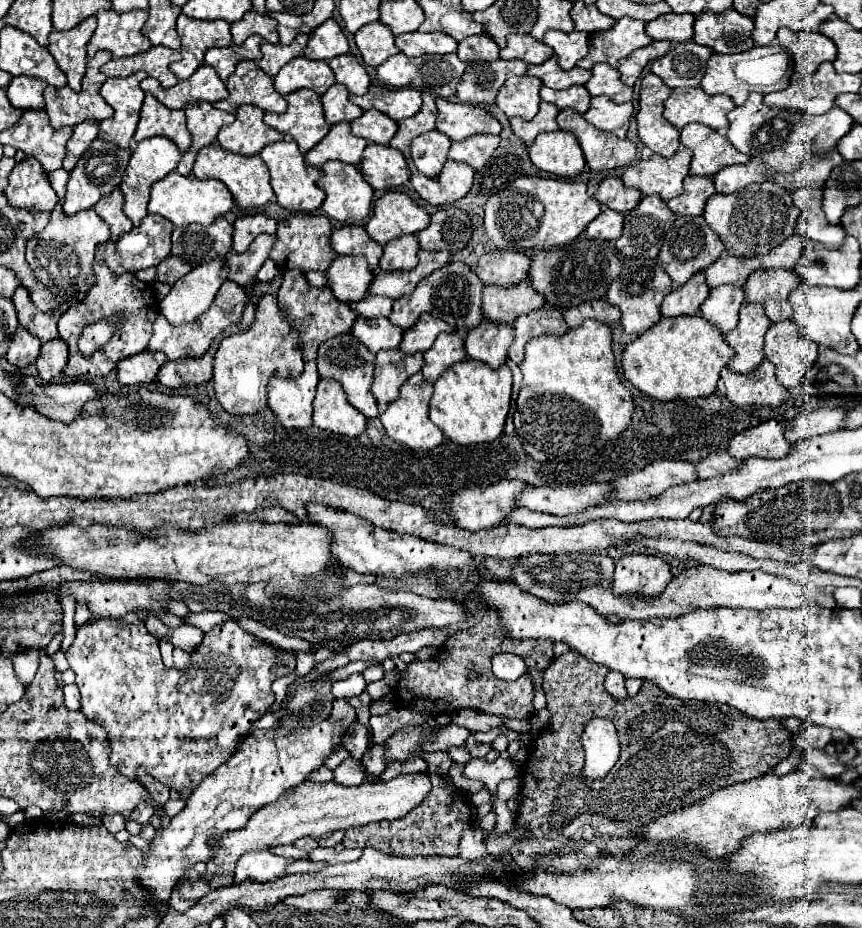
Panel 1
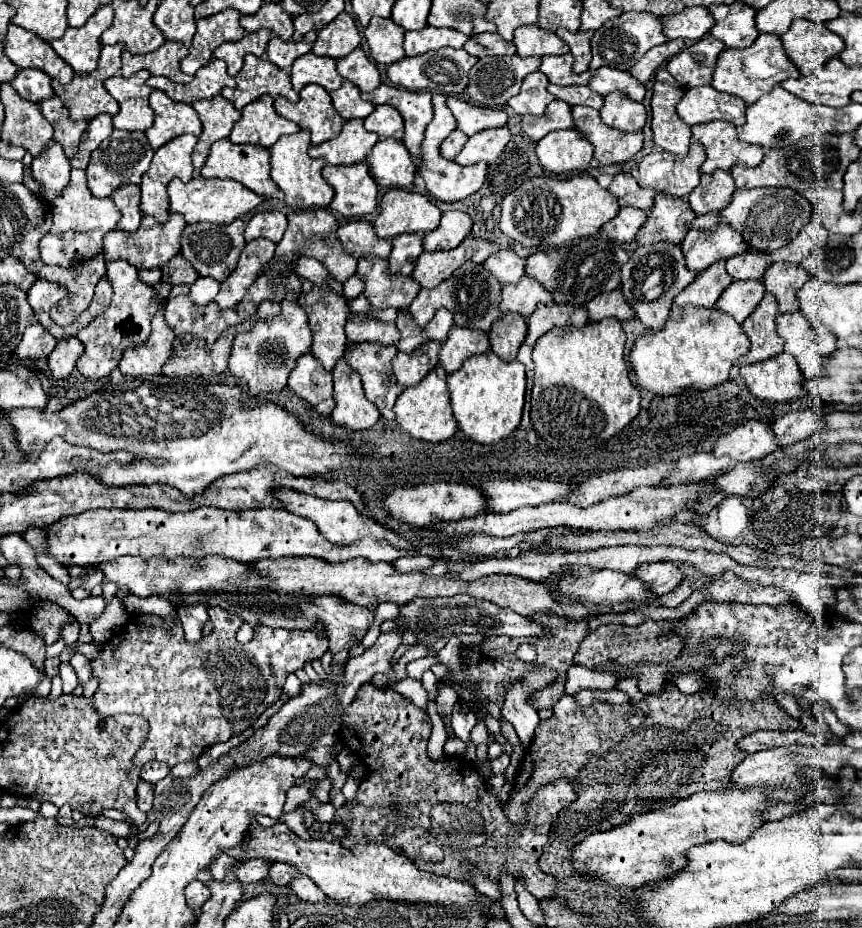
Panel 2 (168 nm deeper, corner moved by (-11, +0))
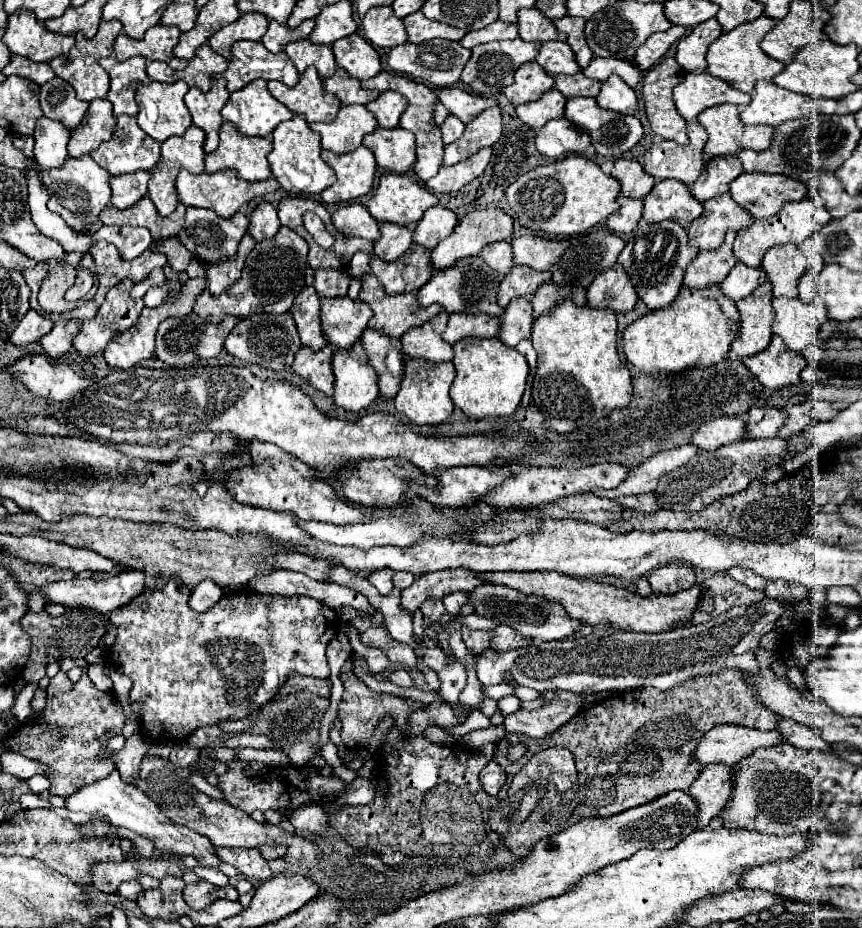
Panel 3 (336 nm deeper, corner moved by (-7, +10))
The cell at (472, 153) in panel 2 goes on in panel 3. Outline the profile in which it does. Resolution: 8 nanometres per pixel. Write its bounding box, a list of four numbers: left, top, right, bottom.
[441,106,503,166]

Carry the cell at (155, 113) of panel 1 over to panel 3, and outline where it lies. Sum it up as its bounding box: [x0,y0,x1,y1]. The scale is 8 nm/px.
[135,82,191,142]

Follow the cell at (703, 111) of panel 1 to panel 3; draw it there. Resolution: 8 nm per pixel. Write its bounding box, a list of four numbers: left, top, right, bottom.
[673,72,751,122]

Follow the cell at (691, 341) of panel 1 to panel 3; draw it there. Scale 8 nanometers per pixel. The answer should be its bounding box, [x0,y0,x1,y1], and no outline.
[623,284,739,376]

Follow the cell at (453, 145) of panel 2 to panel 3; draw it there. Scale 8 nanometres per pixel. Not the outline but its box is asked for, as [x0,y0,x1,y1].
[441,114,465,144]

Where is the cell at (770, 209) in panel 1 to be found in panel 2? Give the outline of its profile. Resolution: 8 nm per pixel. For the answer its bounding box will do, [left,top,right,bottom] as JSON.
[719,188,813,252]

